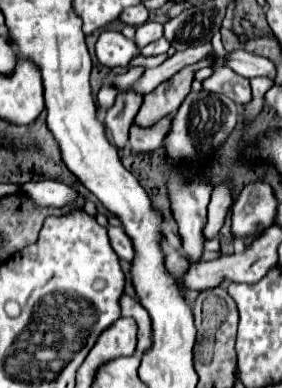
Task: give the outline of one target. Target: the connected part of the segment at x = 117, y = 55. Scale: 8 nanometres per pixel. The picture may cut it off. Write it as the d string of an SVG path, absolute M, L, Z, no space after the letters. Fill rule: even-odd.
M104 30L96 42L96 56L108 68L128 68L130 60L140 56L140 48L134 40L128 40L124 34L114 30Z

